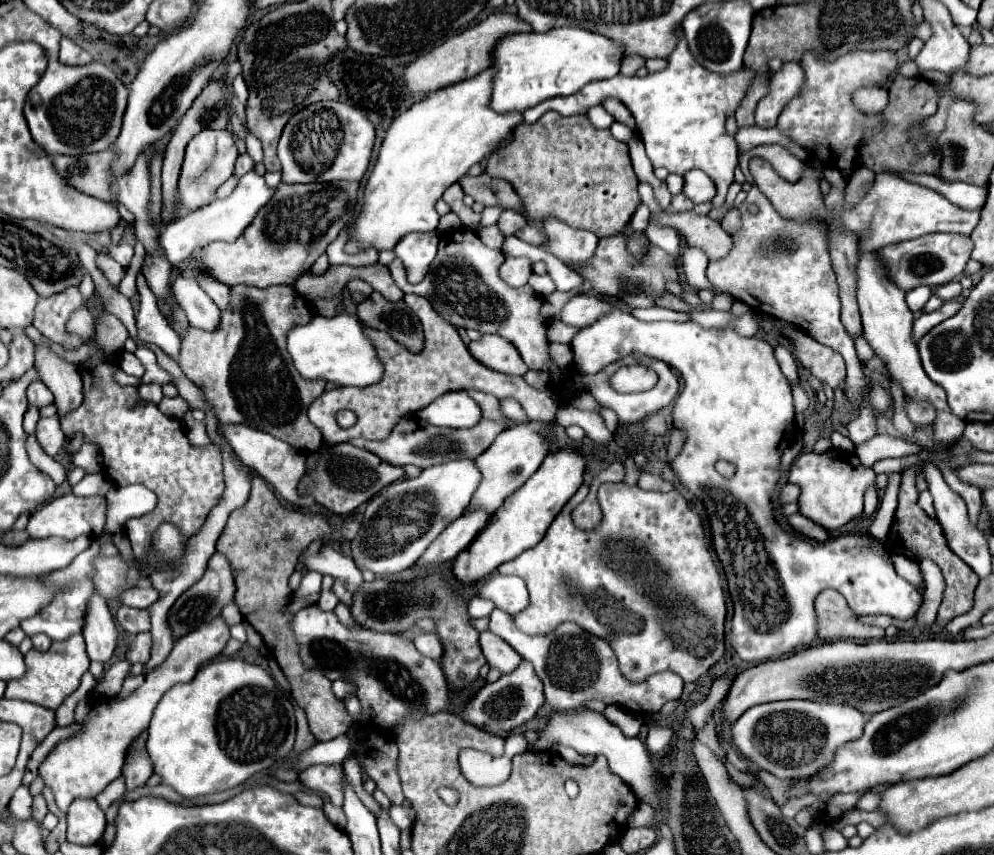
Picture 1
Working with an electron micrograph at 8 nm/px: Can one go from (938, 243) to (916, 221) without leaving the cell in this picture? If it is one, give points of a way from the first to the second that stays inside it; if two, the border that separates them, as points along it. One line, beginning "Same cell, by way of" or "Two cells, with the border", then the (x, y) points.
Two cells, with the border (878, 251), (893, 244), (921, 238), (921, 236), (926, 236), (927, 234), (959, 233), (971, 235)

